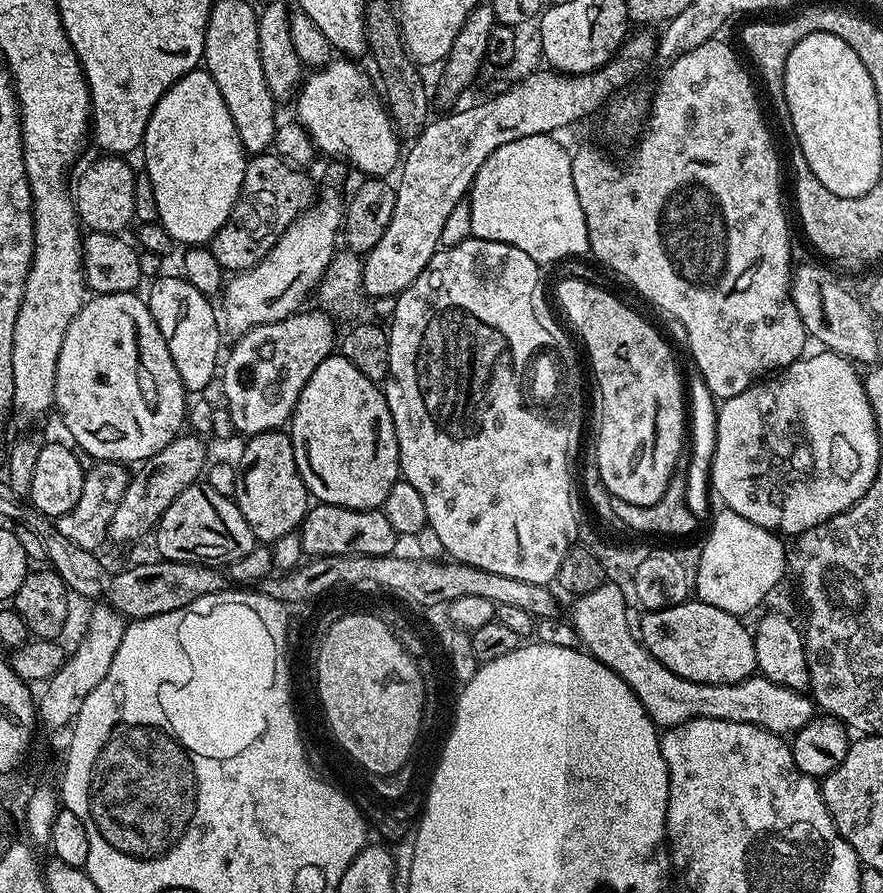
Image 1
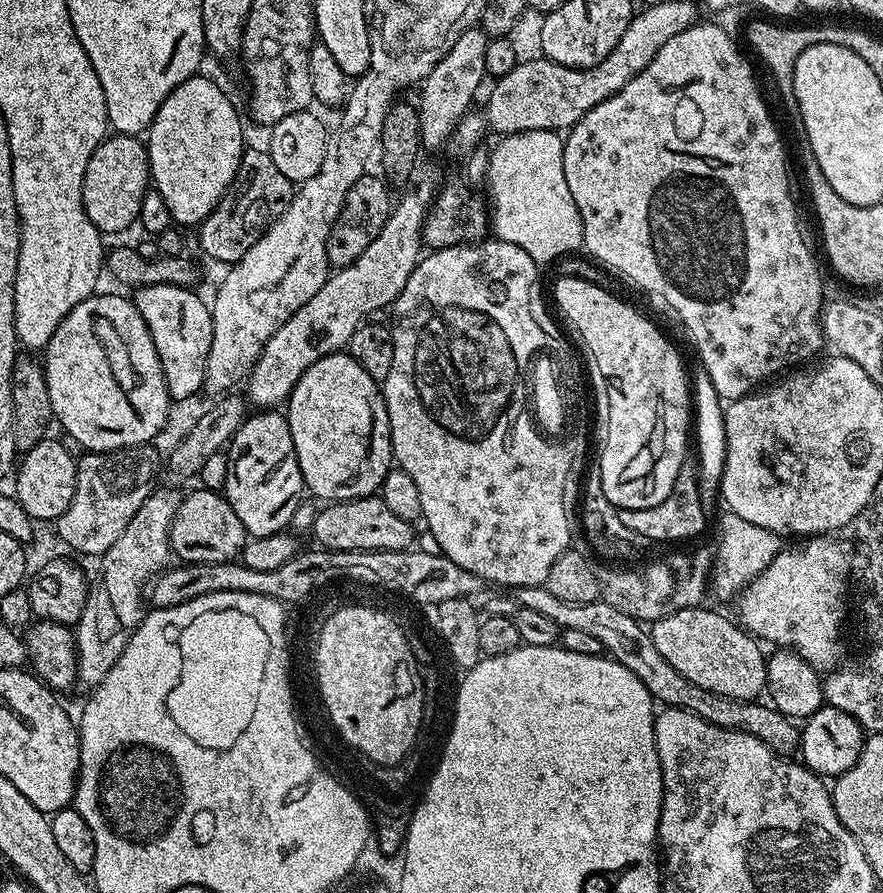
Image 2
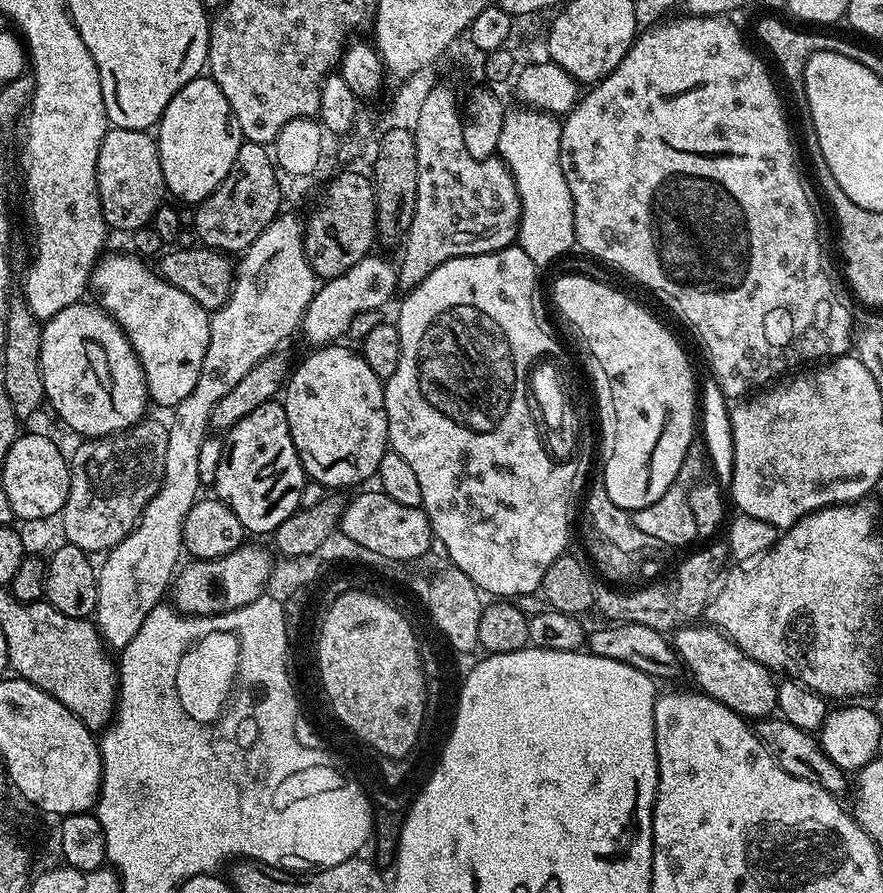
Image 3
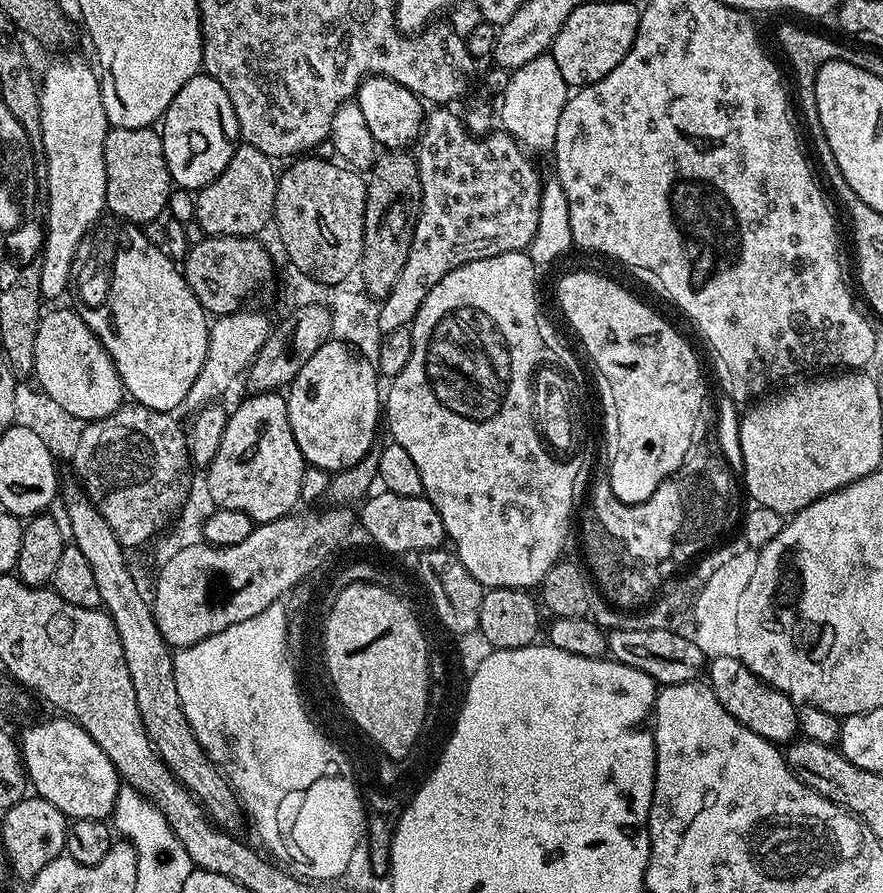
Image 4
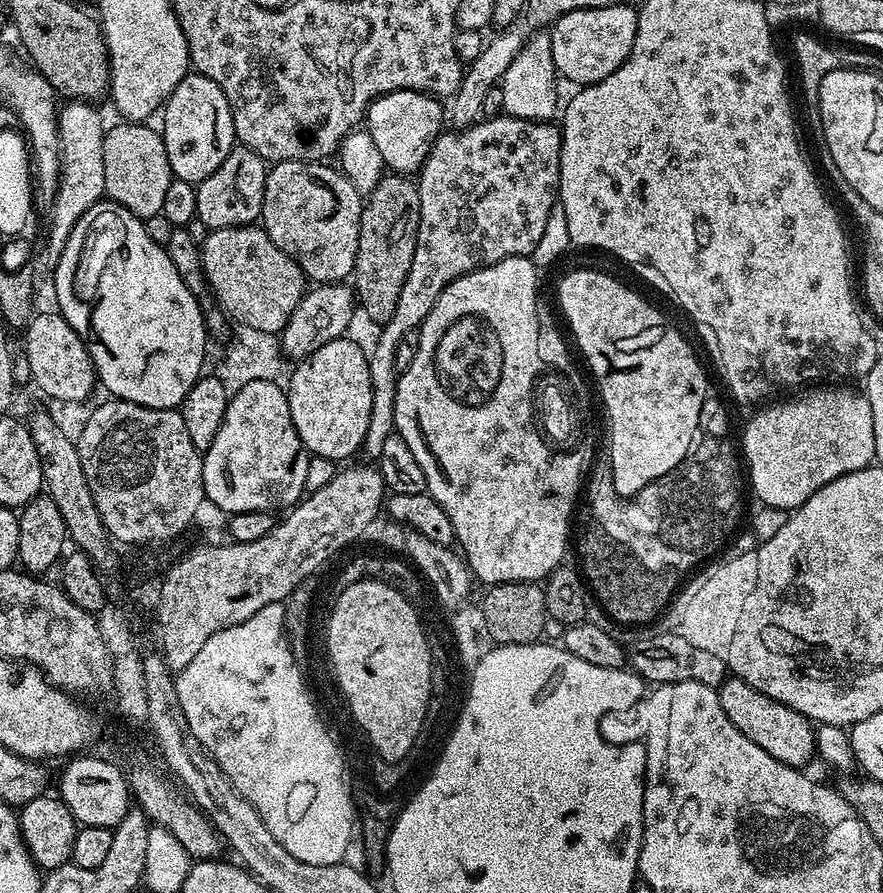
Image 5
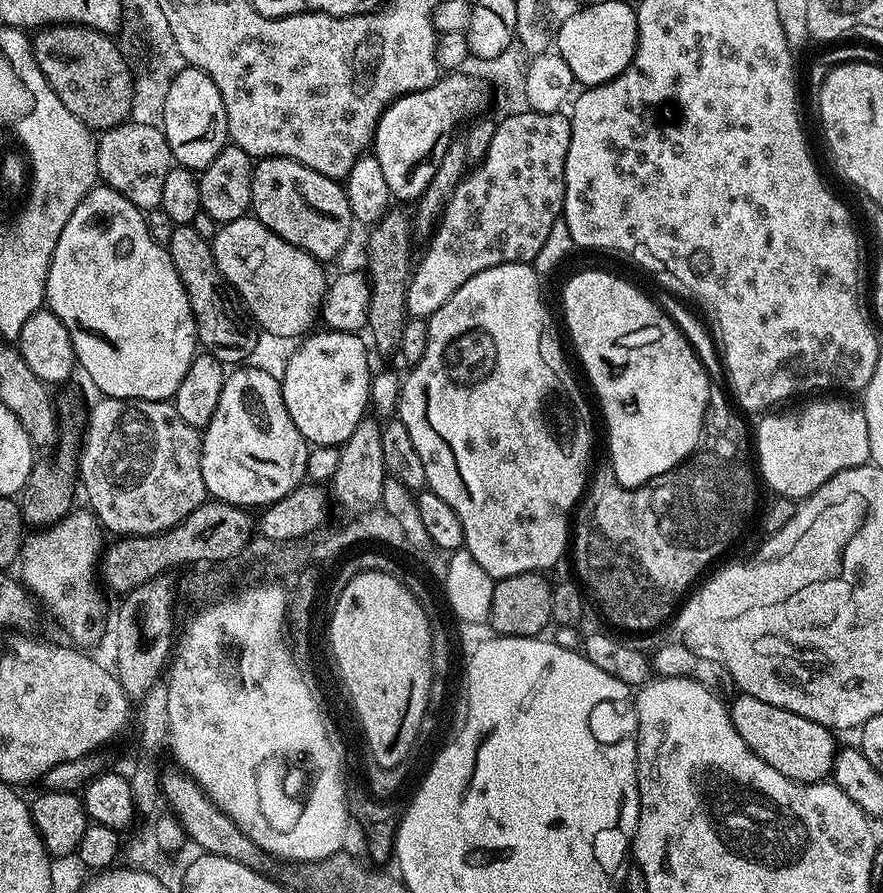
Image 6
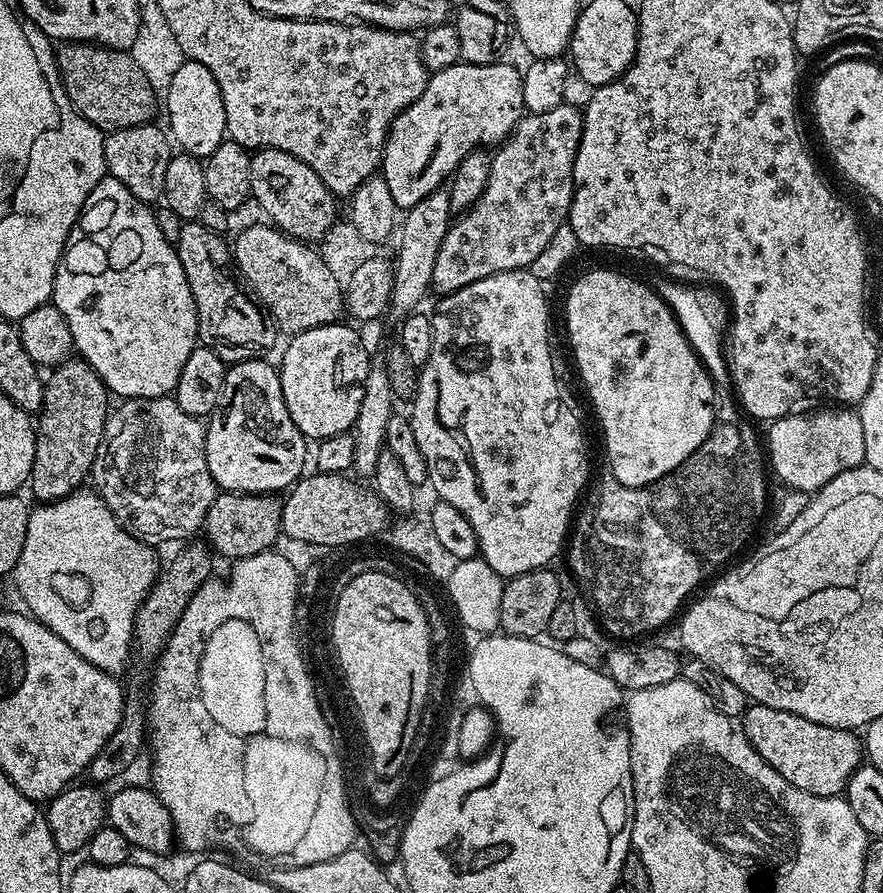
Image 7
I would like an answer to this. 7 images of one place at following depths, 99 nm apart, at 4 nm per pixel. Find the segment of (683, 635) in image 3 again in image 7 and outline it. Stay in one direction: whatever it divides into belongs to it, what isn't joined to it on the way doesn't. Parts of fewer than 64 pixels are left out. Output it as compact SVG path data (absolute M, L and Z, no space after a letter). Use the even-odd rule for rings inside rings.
M749 703L742 717L742 731L758 755L767 764L774 766L774 770L778 770L778 774L782 774L786 782L815 796L840 796L848 787L848 779L855 774L862 763L862 740L861 737L860 740L856 737L859 735L855 731L815 724L798 714L790 714L786 710L774 710L774 706Z

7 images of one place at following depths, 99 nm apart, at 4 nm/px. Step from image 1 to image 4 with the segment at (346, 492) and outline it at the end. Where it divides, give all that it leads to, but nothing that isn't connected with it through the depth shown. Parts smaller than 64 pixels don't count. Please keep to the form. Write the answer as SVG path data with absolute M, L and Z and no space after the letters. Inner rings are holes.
M333 338L316 351L314 358L310 358L302 370L298 370L286 389L288 417L294 442L298 442L298 450L302 450L305 461L311 467L321 468L330 474L341 472L346 470L346 466L354 466L354 462L362 462L365 454L373 451L376 423L382 420L382 384L380 388L379 382L371 359Z

